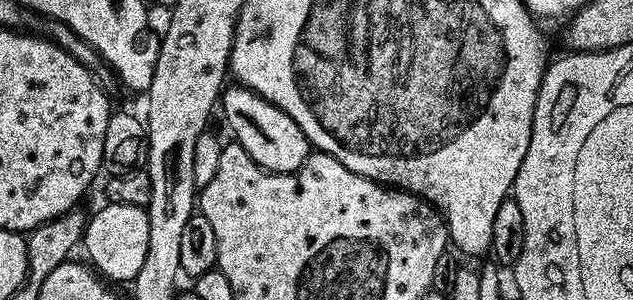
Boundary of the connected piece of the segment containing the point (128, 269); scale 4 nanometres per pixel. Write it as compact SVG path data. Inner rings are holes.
M106 203L102 207L95 214L93 212L88 219L83 234L83 250L86 250L90 258L88 258L88 261L104 279L115 282L127 281L127 283L134 281L138 271L141 270L142 263L145 262L146 251L149 248L149 218L147 211L137 206L126 206L125 203Z

